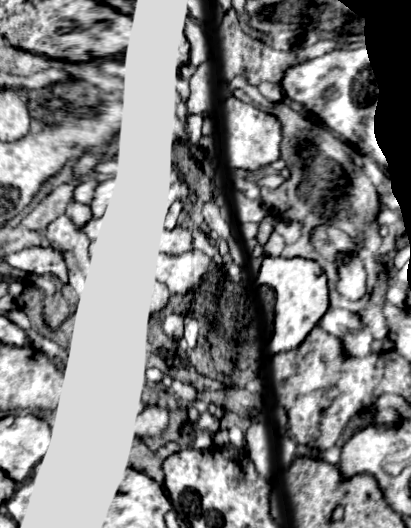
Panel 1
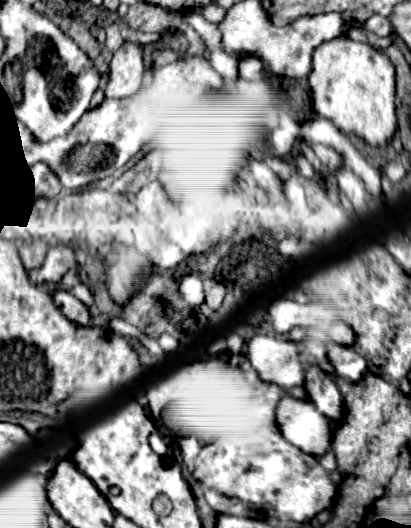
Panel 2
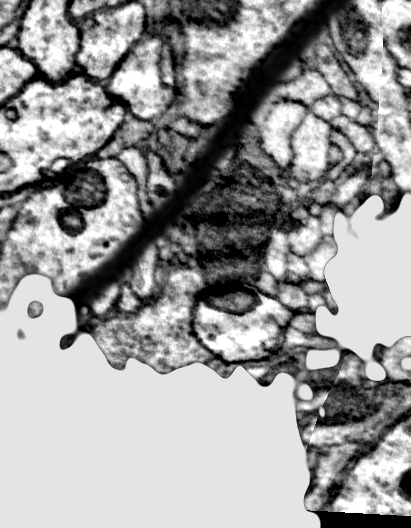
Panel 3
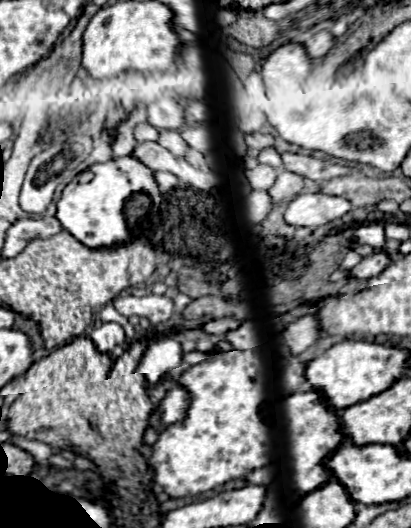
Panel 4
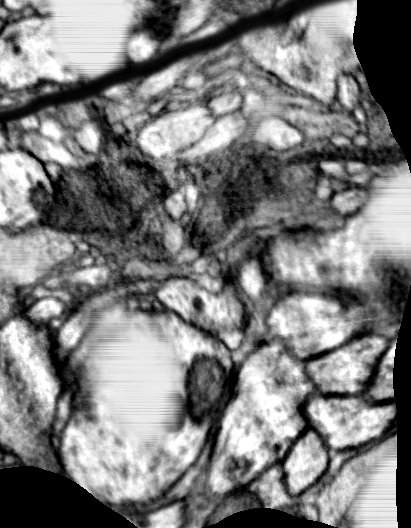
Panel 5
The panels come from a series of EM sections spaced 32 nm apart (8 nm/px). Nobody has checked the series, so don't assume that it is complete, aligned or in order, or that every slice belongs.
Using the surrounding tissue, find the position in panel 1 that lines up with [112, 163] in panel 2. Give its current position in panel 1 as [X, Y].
[16, 204]

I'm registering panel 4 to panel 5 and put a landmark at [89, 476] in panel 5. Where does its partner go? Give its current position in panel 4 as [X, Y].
[182, 476]

